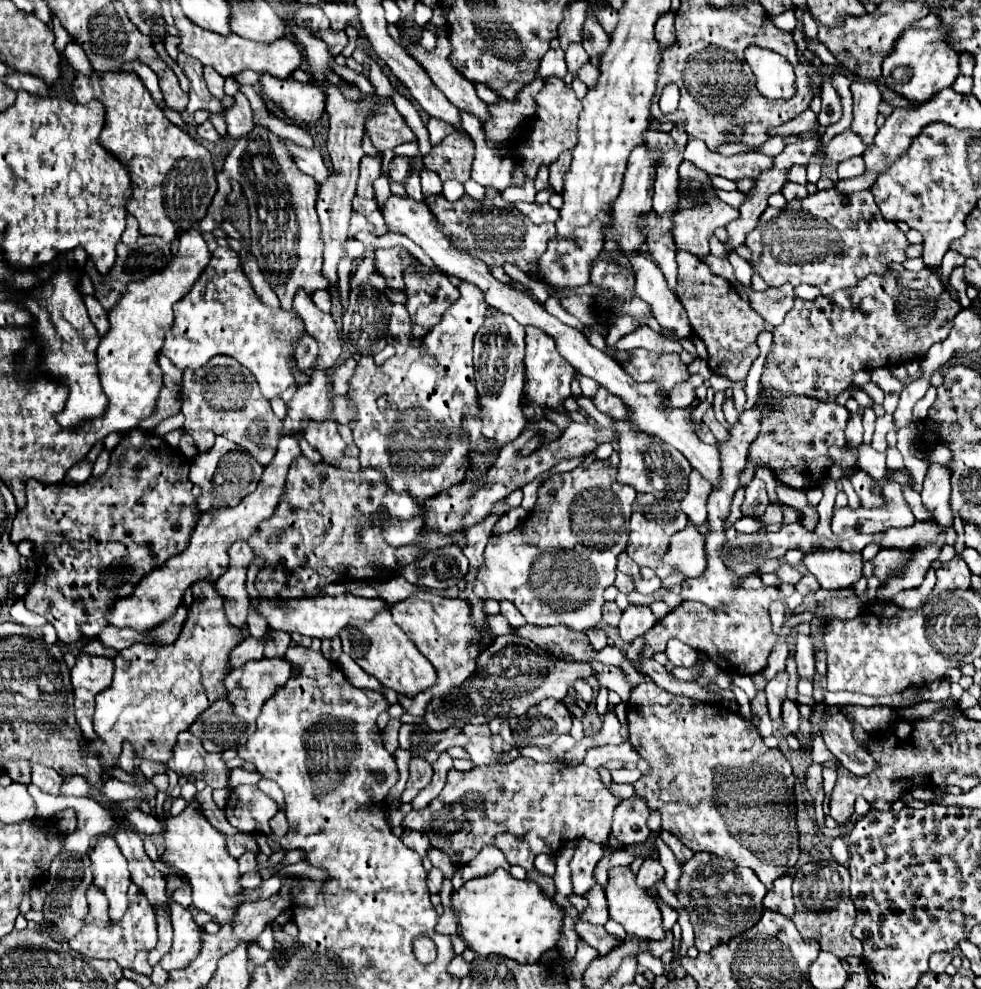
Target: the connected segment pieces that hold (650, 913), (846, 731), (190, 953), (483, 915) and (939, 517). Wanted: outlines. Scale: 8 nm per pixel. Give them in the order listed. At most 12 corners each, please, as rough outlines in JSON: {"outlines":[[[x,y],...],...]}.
{"outlines":[[[610,868],[610,918],[638,940],[664,938],[658,904],[630,868]],[[844,714],[822,716],[826,748],[844,768],[864,776],[874,758],[852,736]],[[170,904],[174,944],[160,960],[166,972],[186,968],[202,950],[202,928]],[[530,880],[464,882],[450,908],[478,956],[520,964],[560,940],[564,910]],[[930,464],[920,494],[950,526],[950,468]]]}

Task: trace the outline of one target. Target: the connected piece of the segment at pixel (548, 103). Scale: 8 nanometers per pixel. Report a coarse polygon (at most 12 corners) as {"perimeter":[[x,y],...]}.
{"perimeter":[[560,76],[534,96],[514,186],[576,146],[580,100]]}

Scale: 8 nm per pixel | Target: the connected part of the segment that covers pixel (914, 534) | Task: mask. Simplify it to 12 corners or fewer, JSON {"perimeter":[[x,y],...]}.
{"perimeter":[[916,522],[874,534],[882,548],[934,542],[940,526]]}

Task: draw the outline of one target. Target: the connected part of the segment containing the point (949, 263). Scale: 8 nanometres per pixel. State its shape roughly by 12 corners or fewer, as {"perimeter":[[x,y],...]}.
{"perimeter":[[946,254],[942,260],[944,290],[950,292],[950,274],[954,268],[964,266],[962,254]]}

